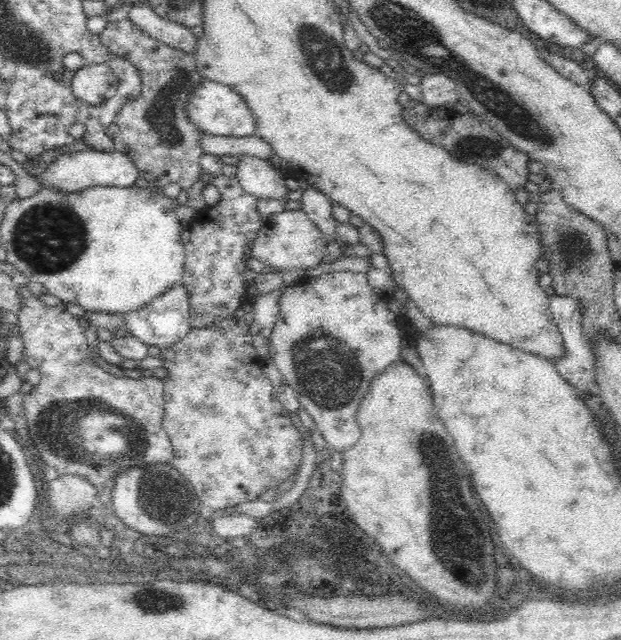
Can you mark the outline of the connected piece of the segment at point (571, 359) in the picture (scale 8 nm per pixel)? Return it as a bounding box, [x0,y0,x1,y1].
[549,296,596,391]

